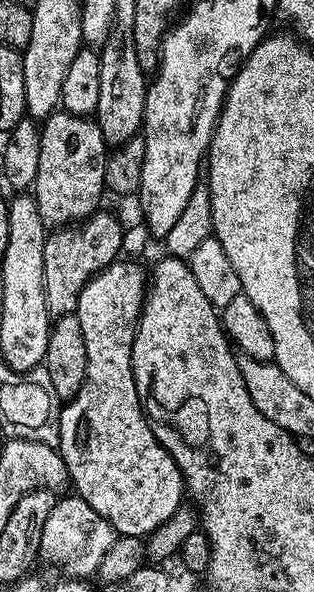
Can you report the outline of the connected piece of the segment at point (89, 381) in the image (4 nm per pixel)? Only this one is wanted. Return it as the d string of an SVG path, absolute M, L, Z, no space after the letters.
M111 262L78 296L74 313L86 340L86 374L82 388L59 407L58 449L78 497L109 522L117 535L143 539L180 509L186 487L178 464L154 436L136 390L132 345L149 279L136 262Z

